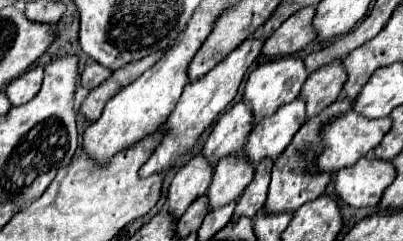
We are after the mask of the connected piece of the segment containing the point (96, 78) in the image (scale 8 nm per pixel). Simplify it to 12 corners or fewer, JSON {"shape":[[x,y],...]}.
{"shape":[[90,60],[80,78],[92,90],[112,76],[112,70]]}

